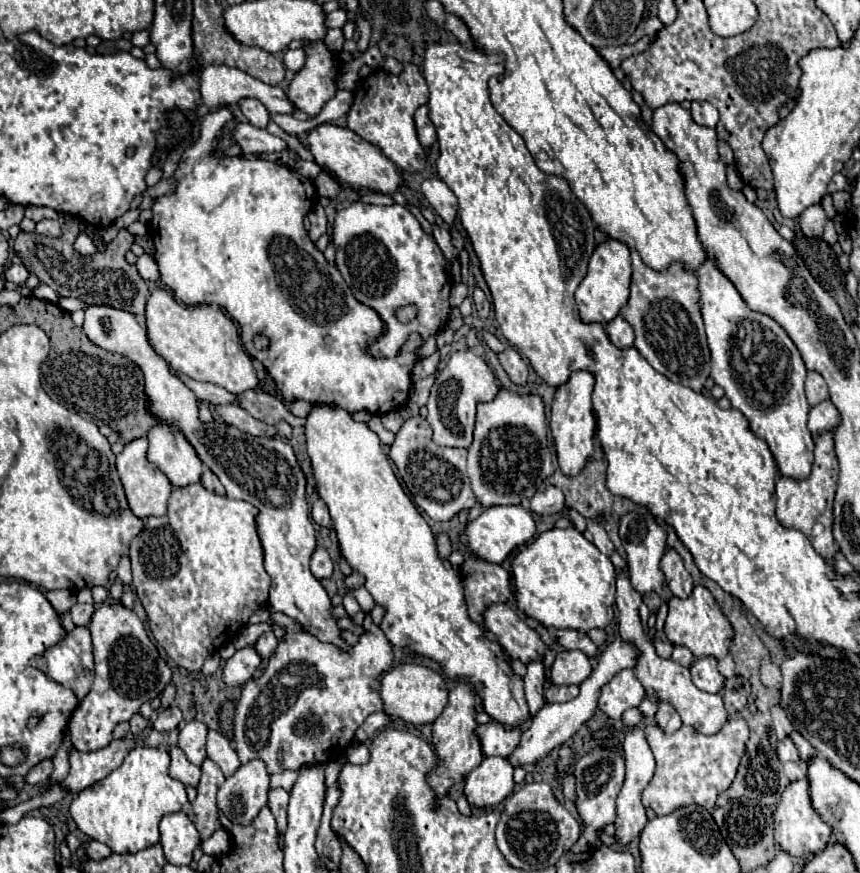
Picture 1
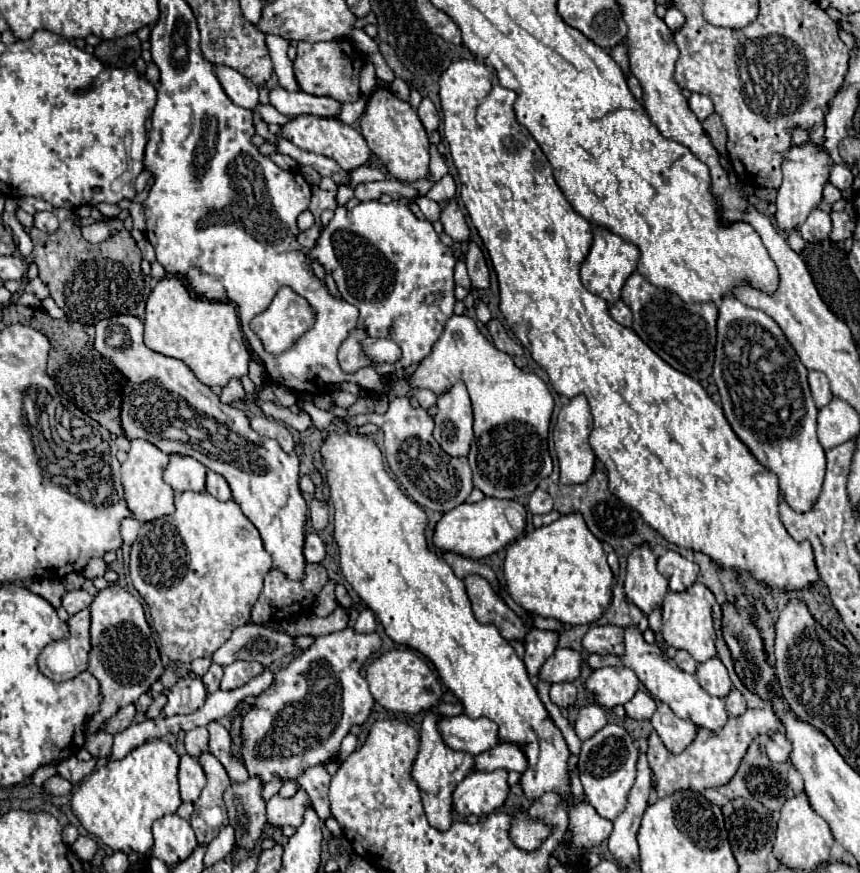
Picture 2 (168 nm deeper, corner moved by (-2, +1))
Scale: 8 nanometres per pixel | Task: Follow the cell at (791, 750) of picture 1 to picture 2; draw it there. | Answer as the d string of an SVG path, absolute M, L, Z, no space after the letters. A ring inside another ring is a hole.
M773 733L767 741L767 755L773 763L785 763L791 755L791 743L783 733Z

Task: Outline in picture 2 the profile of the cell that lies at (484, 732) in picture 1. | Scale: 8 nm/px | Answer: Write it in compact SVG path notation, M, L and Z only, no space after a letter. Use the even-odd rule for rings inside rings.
M443 717L439 721L439 731L449 747L457 751L467 751L471 755L485 753L499 743L499 727L485 717Z

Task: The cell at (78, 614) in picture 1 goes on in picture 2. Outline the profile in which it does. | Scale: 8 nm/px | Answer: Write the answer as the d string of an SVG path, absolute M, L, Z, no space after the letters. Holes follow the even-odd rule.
M77 589L77 591L69 591L65 597L63 597L63 607L69 615L75 615L79 613L81 609L89 607L93 601L93 597L85 591L85 589Z

